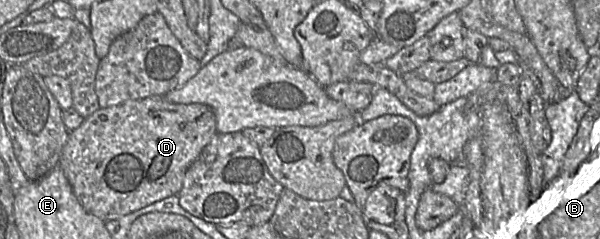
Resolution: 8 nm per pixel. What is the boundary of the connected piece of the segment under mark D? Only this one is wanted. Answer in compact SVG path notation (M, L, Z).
M162 95L151 96L139 100L126 101L107 108L99 108L90 116L84 118L82 124L77 129L69 133L69 137L61 154L59 165L62 168L67 180L69 181L75 196L84 209L88 213L106 222L123 217L157 201L178 194L183 186L183 180L186 171L200 156L204 148L210 143L214 135L217 133L215 114L213 110L205 104L171 103L167 101L166 98Z

